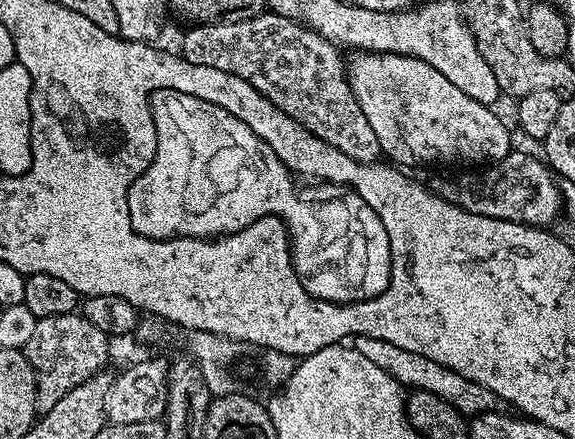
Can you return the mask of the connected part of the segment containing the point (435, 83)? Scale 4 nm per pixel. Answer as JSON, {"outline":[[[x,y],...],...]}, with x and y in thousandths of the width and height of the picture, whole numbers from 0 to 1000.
{"outline":[[[619,116],[614,128],[614,134],[607,132],[602,144],[605,191],[623,230],[623,239],[630,239],[630,257],[637,257],[637,276],[643,276],[643,294],[650,294],[650,312],[657,312],[657,330],[663,346],[683,374],[711,385],[710,380],[723,380],[729,371],[788,371],[793,378],[788,383],[793,385],[821,385],[830,376],[854,376],[873,367],[885,344],[892,342],[894,326],[890,326],[889,312],[883,310],[883,289],[856,255],[857,246],[850,237],[824,230],[824,221],[810,221],[810,212],[803,212],[803,203],[797,203],[797,194],[788,194],[784,185],[776,185],[776,175],[769,175],[769,166],[762,166],[762,157],[755,157],[751,148],[741,148],[741,139],[734,139],[727,130],[713,130],[711,125],[657,121],[656,116]]]}

